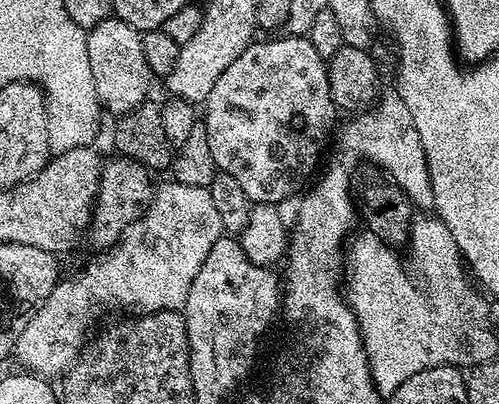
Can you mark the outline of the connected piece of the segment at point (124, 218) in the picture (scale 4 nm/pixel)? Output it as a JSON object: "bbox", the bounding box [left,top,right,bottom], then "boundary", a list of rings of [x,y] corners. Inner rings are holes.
{"bbox":[90,155,154,246],"boundary":[[[116,155],[113,161],[105,160],[101,164],[100,182],[90,222],[90,234],[92,233],[94,244],[115,246],[125,236],[132,222],[142,216],[152,202],[154,184],[152,185],[151,176],[153,177],[153,174],[148,166],[125,155]]]}

